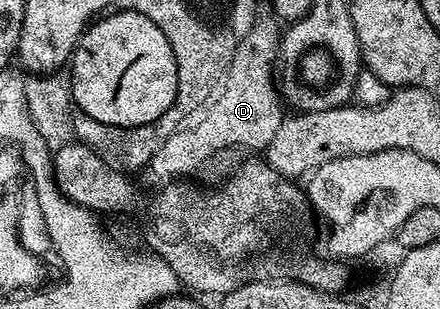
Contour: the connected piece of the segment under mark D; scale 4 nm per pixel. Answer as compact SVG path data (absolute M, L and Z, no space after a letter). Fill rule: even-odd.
M258 17L251 32L238 41L235 56L231 60L231 68L227 72L227 84L223 84L223 92L219 92L216 102L208 105L200 115L196 124L186 124L177 133L169 137L155 152L149 161L147 173L157 181L157 184L169 184L174 180L189 180L192 174L198 174L205 184L220 184L250 156L260 155L271 144L275 132L279 132L279 124L283 117L283 99L275 81L275 67L279 57L279 26L272 17Z

